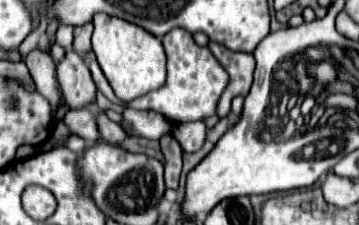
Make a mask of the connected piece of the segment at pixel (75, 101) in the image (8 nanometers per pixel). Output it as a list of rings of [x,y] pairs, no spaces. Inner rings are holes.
[[[67,49],[65,57],[57,65],[57,83],[69,107],[77,109],[95,103],[97,89],[91,79],[91,71],[73,49]]]

